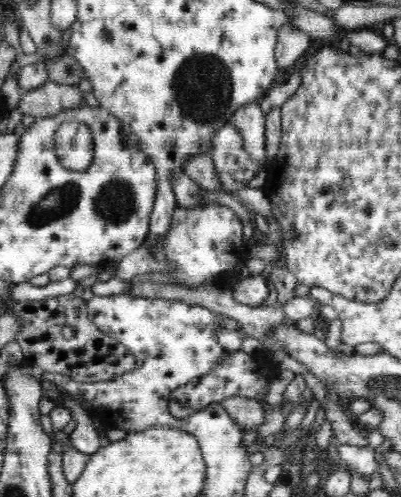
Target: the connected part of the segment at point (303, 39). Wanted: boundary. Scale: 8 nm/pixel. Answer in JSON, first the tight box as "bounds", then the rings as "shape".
{"bounds":[275,22,311,68],"shape":[[[289,22],[283,24],[278,34],[278,44],[275,47],[275,58],[278,68],[293,66],[309,48],[311,38],[302,30]]]}

